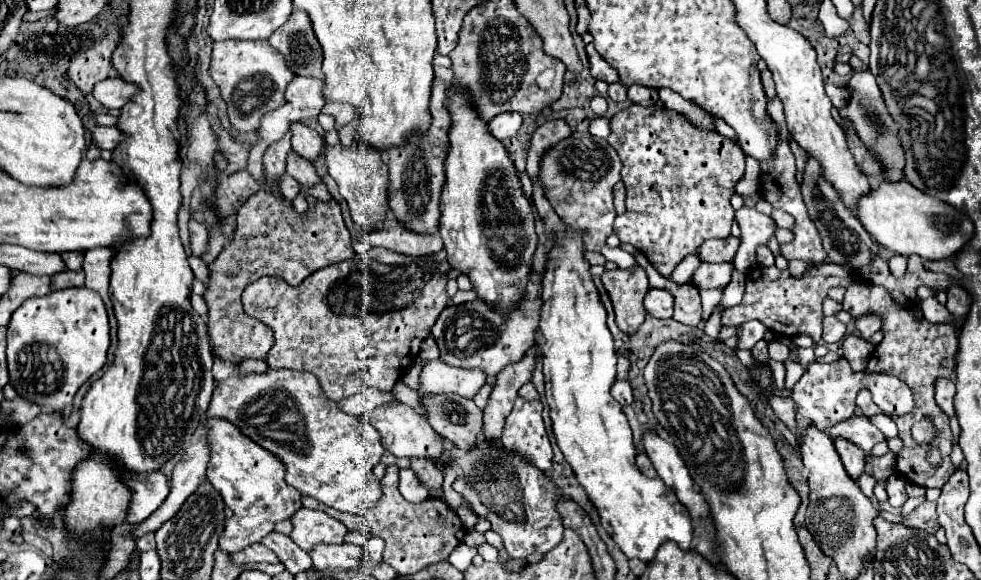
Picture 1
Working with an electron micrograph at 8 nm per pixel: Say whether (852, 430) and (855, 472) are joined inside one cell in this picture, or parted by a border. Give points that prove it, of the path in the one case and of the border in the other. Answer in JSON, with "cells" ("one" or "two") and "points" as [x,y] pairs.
{"cells":"two","points":[[833,439],[837,436],[846,438],[847,440],[853,442],[853,444],[856,444],[861,450],[864,450],[866,453]]}

